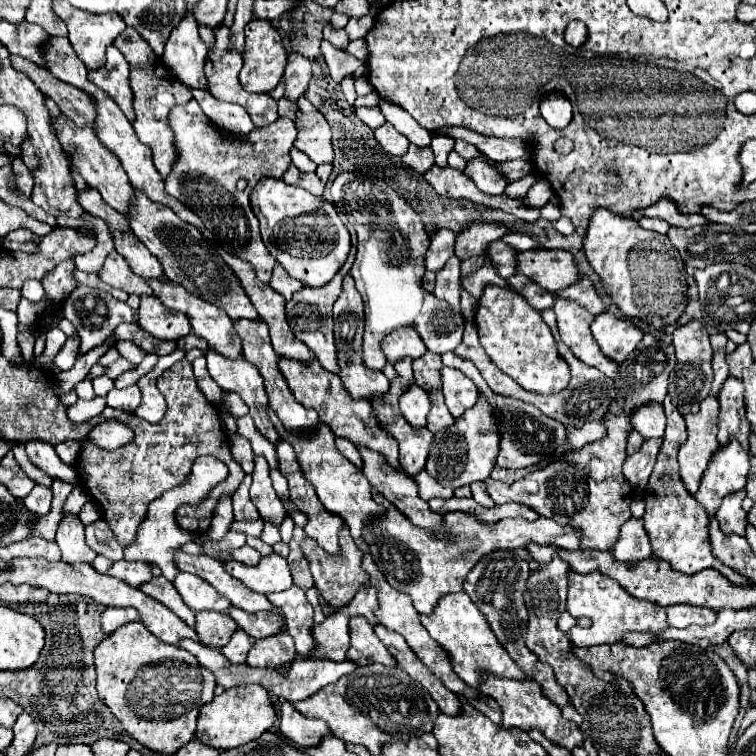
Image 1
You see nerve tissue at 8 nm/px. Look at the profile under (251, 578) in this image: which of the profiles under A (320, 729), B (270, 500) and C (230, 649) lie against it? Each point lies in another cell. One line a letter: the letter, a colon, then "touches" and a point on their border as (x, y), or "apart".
A: apart
B: apart
C: apart

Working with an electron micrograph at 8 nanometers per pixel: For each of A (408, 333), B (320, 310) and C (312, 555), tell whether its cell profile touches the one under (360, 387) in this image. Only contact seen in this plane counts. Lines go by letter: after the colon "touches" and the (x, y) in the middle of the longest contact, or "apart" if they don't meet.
A: touches (385, 376)
B: touches (333, 323)
C: apart

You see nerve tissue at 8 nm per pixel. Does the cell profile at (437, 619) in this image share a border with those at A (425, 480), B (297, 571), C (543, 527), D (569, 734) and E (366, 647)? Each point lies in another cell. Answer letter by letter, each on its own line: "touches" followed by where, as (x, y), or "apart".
A: apart
B: apart
C: touches (438, 602)
D: touches (502, 678)
E: apart

